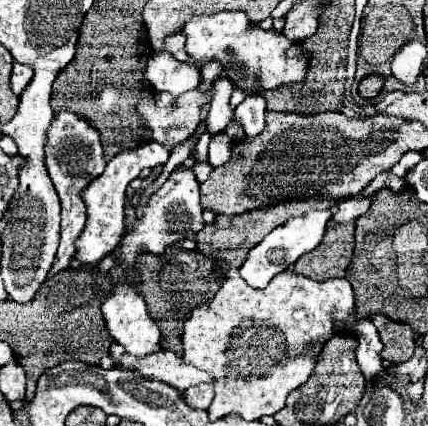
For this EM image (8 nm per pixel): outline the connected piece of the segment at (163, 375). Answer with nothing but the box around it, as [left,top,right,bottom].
[116,350,214,390]

